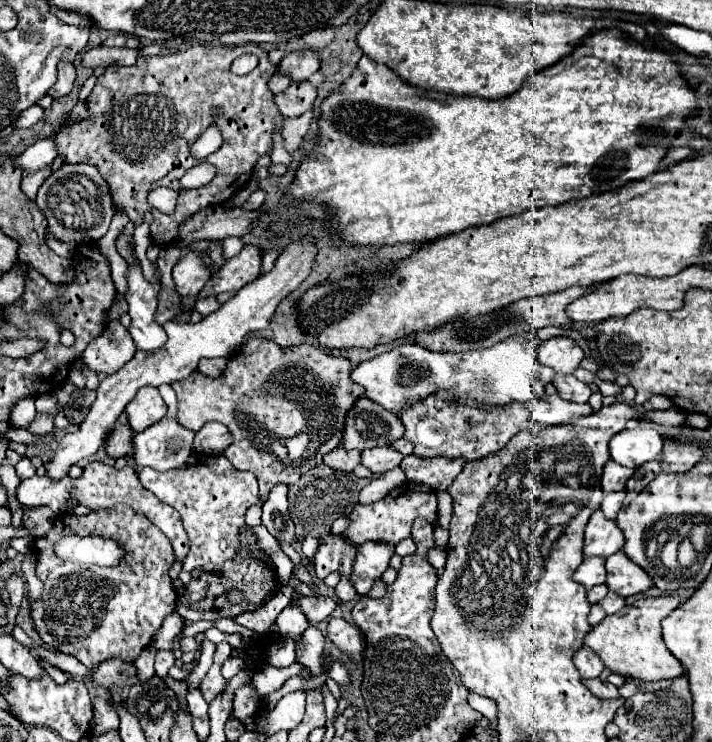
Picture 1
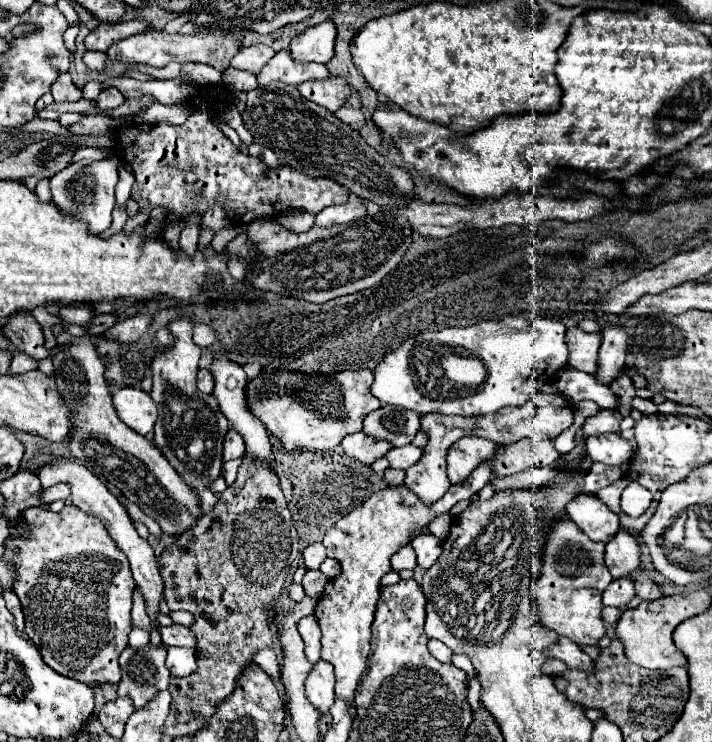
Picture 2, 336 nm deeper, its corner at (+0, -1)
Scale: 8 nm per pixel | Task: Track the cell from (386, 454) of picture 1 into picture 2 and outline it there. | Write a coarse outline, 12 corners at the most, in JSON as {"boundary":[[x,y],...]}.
{"boundary":[[408,444],[386,454],[390,468],[408,470],[422,450]]}

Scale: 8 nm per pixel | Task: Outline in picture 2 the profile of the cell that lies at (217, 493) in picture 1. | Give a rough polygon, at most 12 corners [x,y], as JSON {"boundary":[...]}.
{"boundary":[[194,322],[150,364],[154,444],[208,514],[228,420],[196,388]]}

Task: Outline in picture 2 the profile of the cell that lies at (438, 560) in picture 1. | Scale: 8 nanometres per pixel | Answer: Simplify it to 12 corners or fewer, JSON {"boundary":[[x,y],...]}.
{"boundary":[[416,536],[410,546],[418,566],[428,570],[440,556],[440,540]]}

